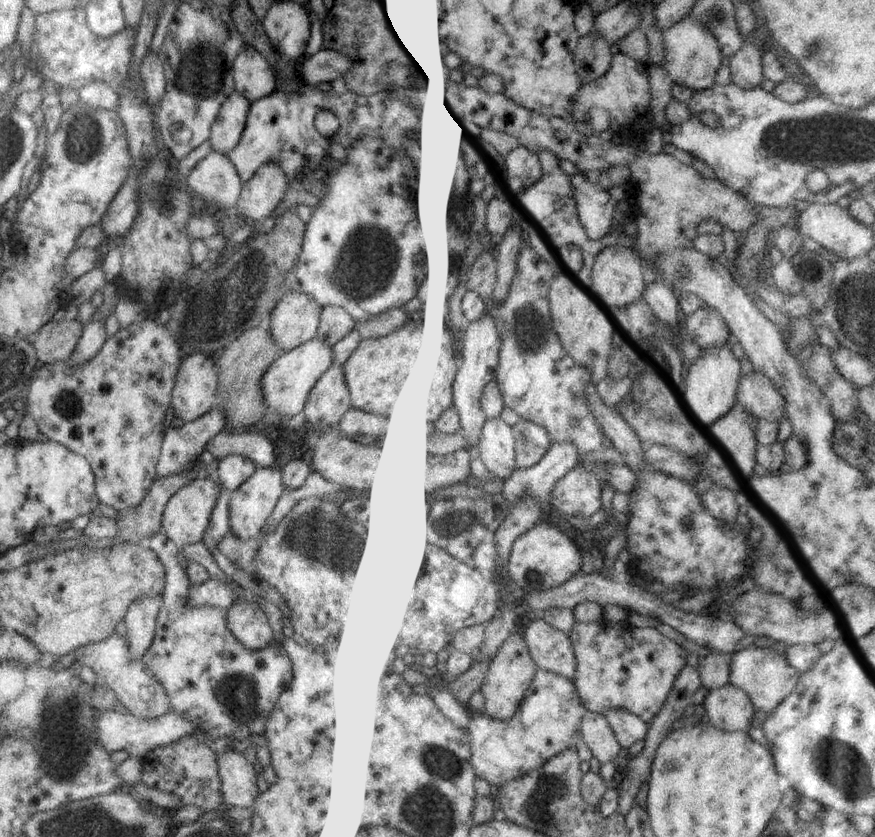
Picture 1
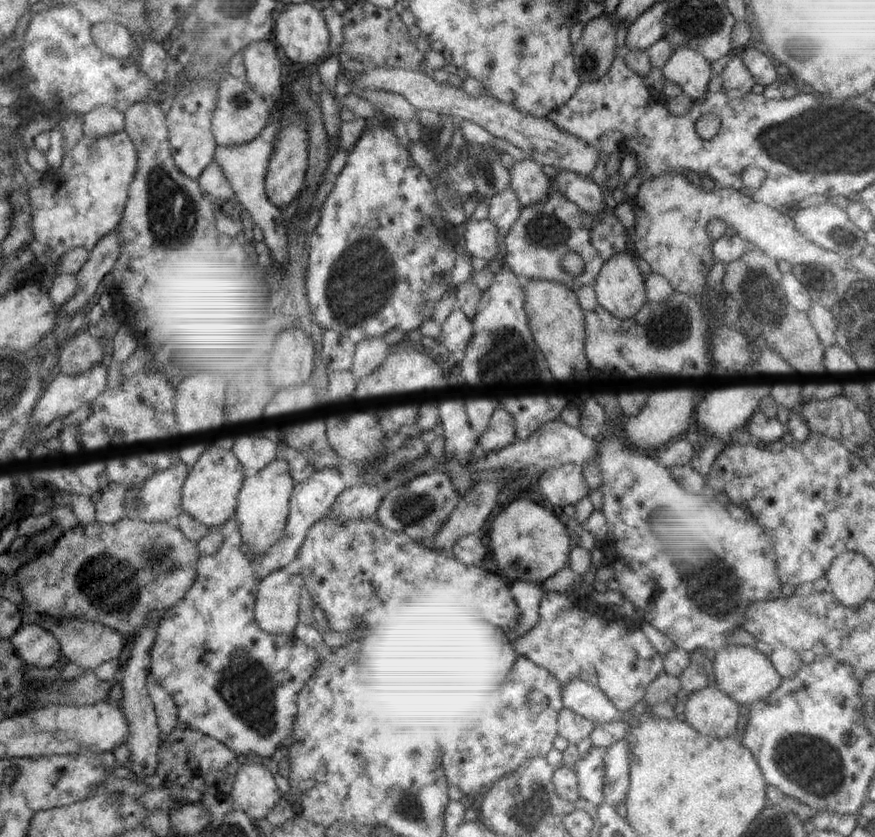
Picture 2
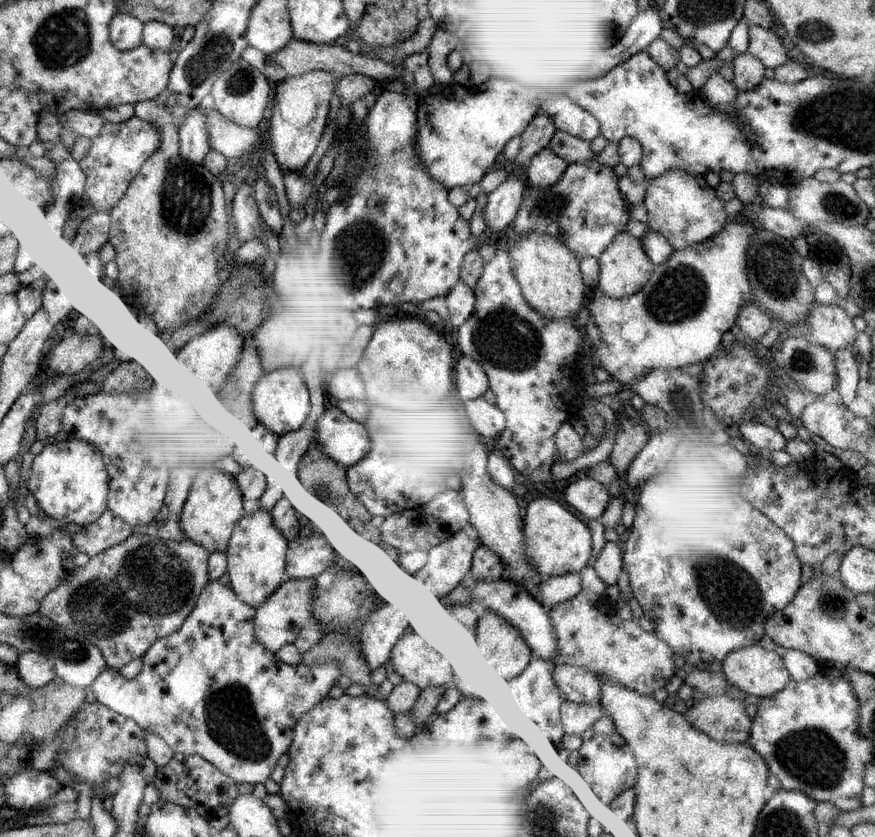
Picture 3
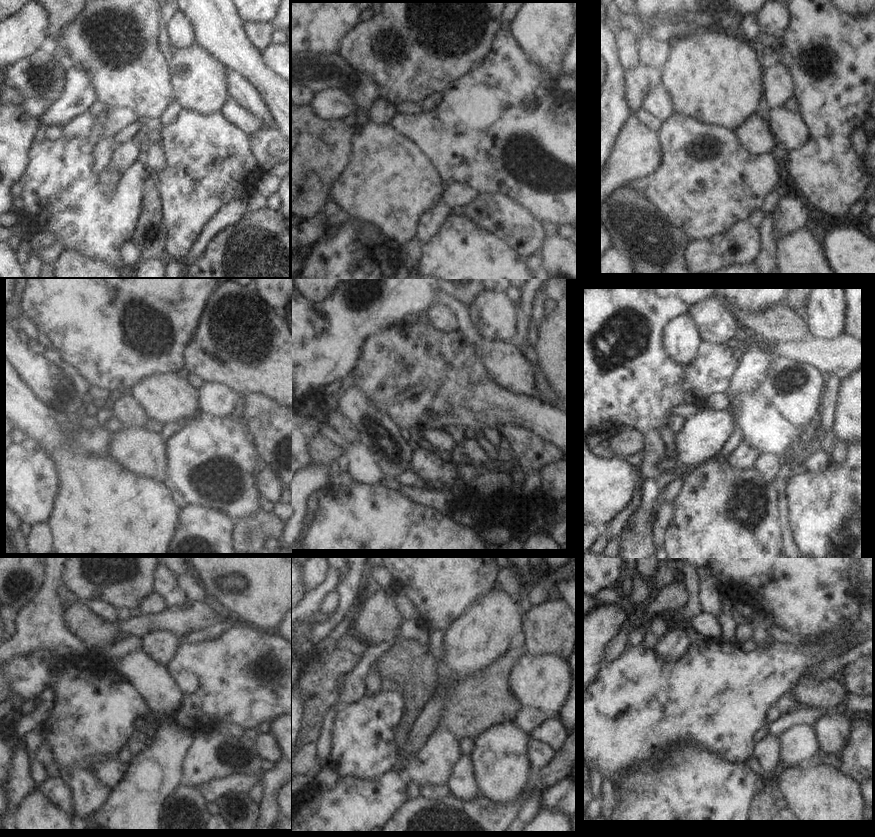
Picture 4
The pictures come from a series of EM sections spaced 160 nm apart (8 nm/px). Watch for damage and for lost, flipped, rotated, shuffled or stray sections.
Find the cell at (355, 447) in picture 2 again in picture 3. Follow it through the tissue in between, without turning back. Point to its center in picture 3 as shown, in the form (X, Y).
(347, 441)

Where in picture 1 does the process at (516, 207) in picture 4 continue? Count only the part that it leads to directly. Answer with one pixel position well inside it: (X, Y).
(188, 769)

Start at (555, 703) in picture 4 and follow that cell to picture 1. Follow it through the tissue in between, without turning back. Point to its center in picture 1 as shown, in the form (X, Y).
(289, 382)

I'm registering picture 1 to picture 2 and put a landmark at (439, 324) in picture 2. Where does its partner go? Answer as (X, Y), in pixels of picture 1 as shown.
(454, 298)

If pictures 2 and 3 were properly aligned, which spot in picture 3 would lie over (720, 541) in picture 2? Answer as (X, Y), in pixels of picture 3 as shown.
(733, 544)

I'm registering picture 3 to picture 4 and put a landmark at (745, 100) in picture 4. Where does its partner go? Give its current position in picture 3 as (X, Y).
(440, 381)

